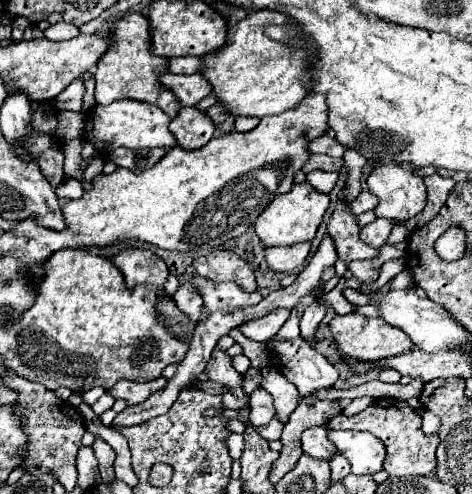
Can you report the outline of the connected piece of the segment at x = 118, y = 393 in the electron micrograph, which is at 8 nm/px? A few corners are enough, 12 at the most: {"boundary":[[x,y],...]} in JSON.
{"boundary":[[165,379],[149,383],[117,381],[111,393],[127,405],[139,405],[165,387]]}

